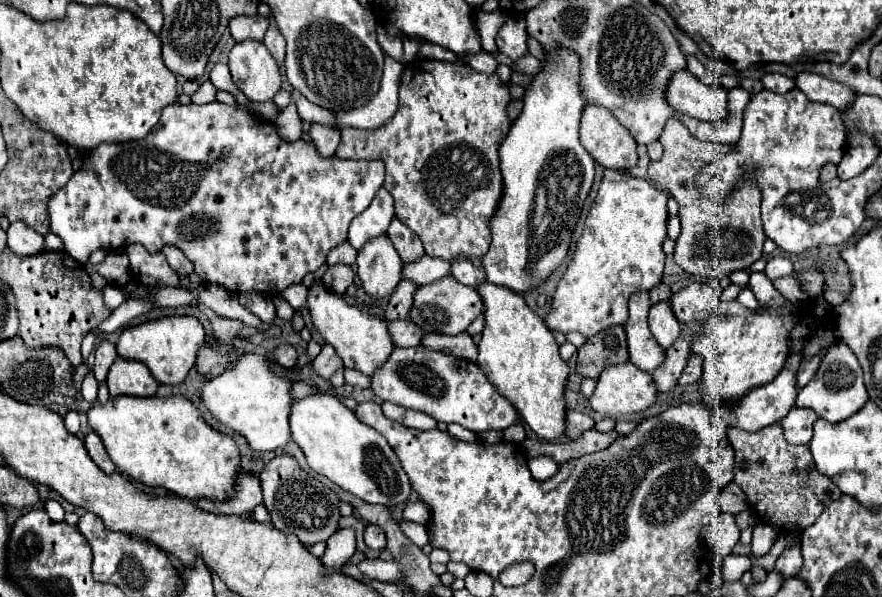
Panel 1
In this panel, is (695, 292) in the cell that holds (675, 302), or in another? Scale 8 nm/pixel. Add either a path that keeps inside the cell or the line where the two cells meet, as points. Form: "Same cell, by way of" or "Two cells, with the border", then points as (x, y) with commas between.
Same cell, by way of (685, 299)

